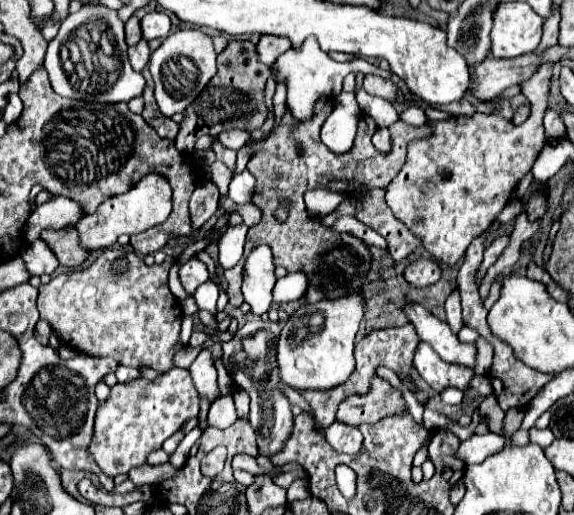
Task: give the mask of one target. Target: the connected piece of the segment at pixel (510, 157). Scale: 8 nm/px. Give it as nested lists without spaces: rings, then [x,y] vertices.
[[[543,62],[537,66],[531,78],[519,84],[521,92],[531,104],[531,116],[519,126],[507,122],[499,114],[473,114],[473,116],[457,114],[443,122],[429,122],[433,136],[423,140],[413,140],[409,144],[407,162],[401,168],[401,172],[391,180],[391,184],[385,188],[387,192],[385,198],[395,218],[405,222],[413,230],[413,234],[417,234],[423,240],[423,248],[435,260],[453,266],[465,254],[471,240],[491,226],[491,222],[501,212],[501,208],[511,200],[515,186],[519,184],[523,174],[531,170],[537,154],[541,152],[547,140],[543,130],[543,114],[549,104],[551,76],[553,76],[553,64]]]

